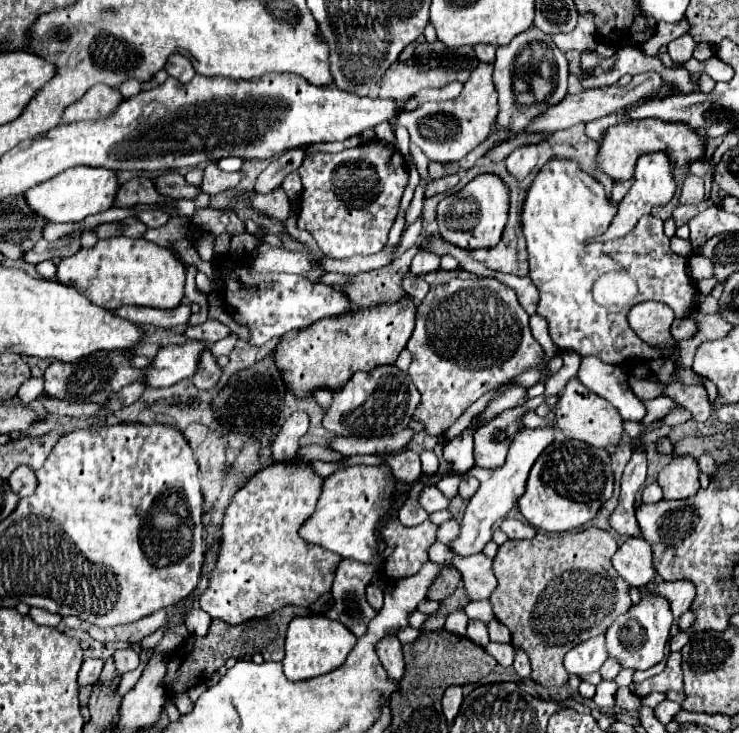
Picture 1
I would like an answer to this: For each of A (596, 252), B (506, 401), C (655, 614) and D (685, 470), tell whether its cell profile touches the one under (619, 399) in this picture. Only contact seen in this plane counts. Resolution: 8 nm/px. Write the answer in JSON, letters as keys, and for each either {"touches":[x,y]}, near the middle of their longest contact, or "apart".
{"A":{"touches":[602,360]},"B":"apart","C":"apart","D":"apart"}

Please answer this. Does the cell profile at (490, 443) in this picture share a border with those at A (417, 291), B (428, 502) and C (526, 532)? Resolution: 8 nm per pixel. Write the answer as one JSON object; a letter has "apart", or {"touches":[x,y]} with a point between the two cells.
{"A":"apart","B":"apart","C":"apart"}

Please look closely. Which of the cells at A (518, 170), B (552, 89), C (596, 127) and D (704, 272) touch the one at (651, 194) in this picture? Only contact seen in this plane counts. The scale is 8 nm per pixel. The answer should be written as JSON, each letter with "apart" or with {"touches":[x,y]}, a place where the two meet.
{"A":"apart","B":"apart","C":"apart","D":"apart"}

